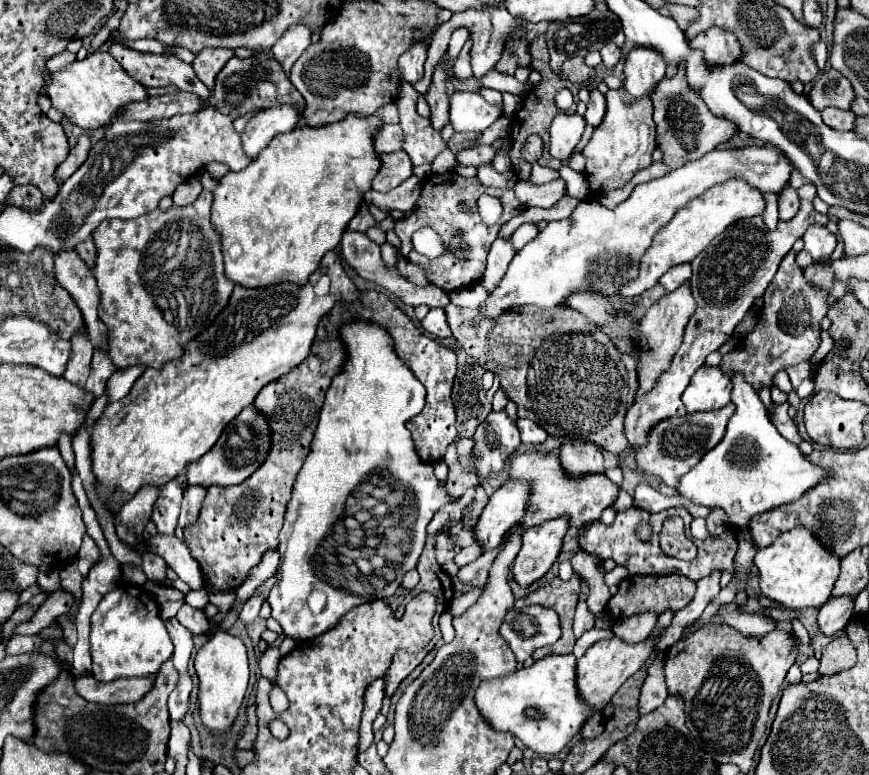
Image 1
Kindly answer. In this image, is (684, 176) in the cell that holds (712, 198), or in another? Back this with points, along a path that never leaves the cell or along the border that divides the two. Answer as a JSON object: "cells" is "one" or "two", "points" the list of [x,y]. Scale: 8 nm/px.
{"cells":"two","points":[[663,229],[673,219],[675,213],[681,207],[685,207],[689,201],[705,193],[707,189],[732,178],[743,178],[765,193]]}

